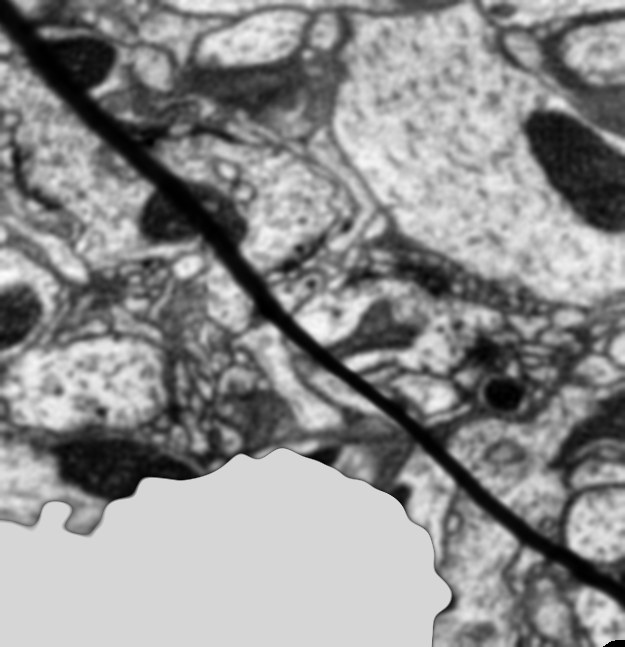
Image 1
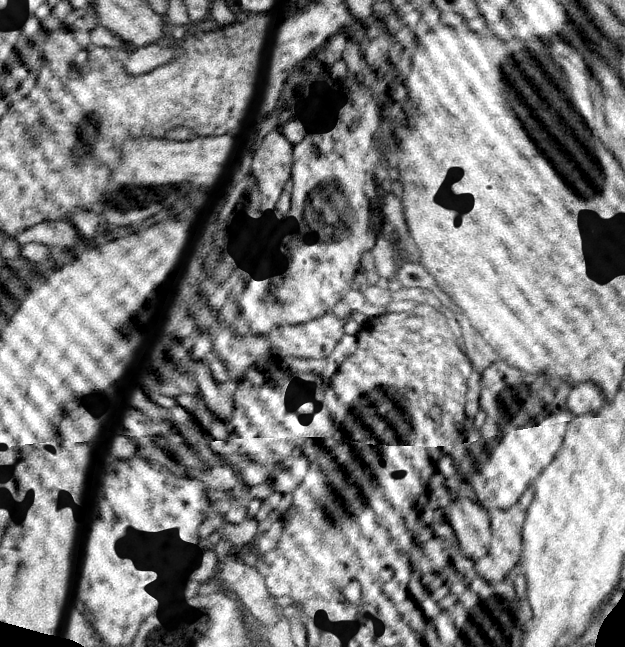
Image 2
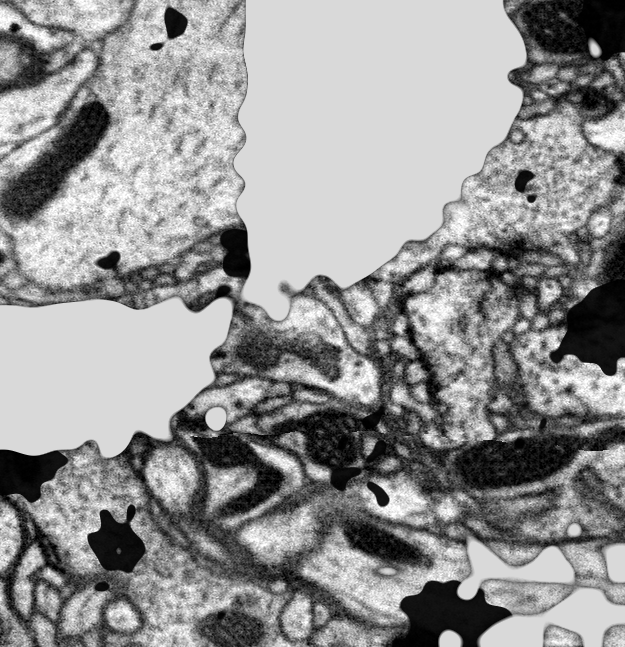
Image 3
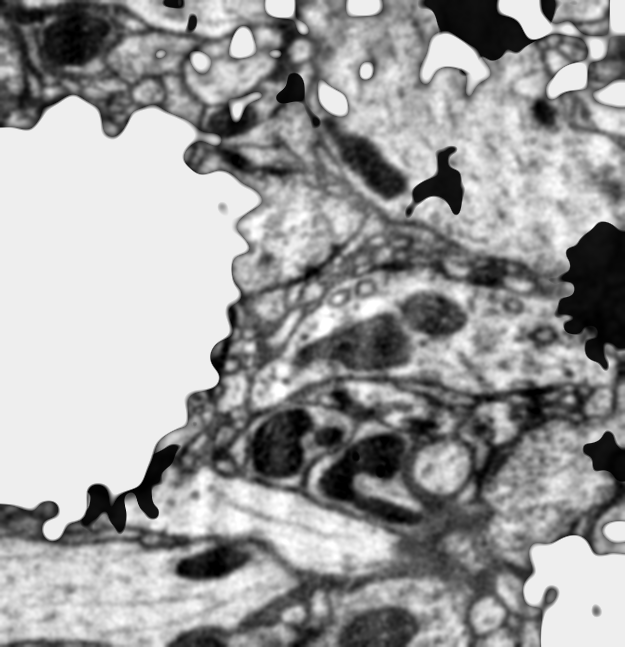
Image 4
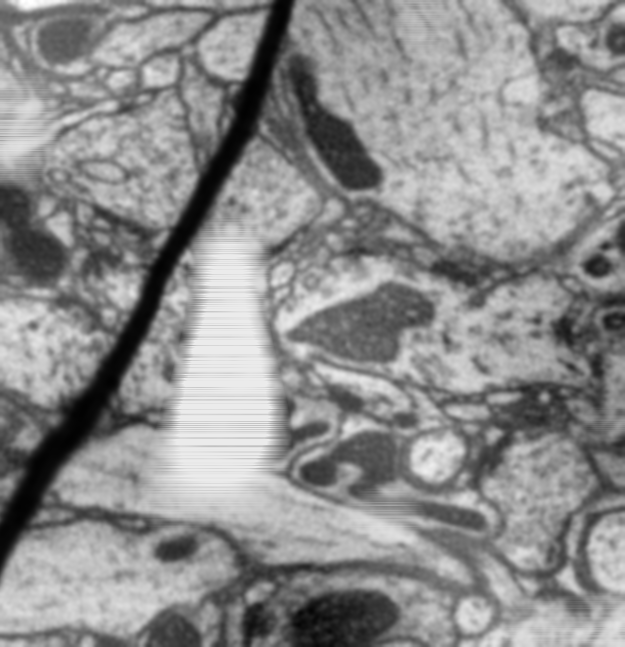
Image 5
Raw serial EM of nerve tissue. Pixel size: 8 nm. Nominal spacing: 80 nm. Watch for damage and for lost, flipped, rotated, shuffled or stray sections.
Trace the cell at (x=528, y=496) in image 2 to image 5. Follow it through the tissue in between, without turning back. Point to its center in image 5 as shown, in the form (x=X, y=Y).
(x=127, y=44)

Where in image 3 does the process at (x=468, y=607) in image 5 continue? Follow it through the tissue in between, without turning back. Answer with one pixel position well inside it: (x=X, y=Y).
(x=118, y=616)

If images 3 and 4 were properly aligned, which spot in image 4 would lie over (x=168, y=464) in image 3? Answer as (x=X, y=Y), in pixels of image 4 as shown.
(x=438, y=466)

